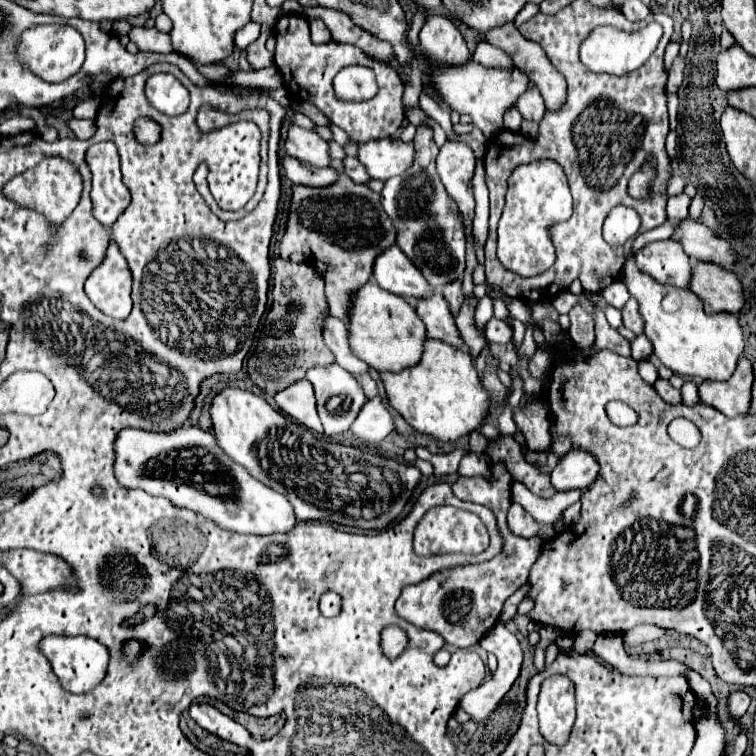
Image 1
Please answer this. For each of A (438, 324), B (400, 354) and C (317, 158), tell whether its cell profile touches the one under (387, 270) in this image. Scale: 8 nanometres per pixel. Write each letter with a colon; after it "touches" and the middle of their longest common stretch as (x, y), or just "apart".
A: touches (423, 296)
B: touches (390, 291)
C: apart

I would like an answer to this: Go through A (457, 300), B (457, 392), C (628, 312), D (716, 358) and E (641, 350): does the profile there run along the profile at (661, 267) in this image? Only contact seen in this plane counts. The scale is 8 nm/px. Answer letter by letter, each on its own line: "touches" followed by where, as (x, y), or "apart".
A: apart
B: apart
C: apart
D: touches (654, 278)
E: apart

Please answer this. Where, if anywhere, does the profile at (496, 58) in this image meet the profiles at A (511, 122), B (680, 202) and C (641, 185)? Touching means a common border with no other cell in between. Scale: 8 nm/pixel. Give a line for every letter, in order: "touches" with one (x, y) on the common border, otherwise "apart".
A: apart
B: apart
C: apart

